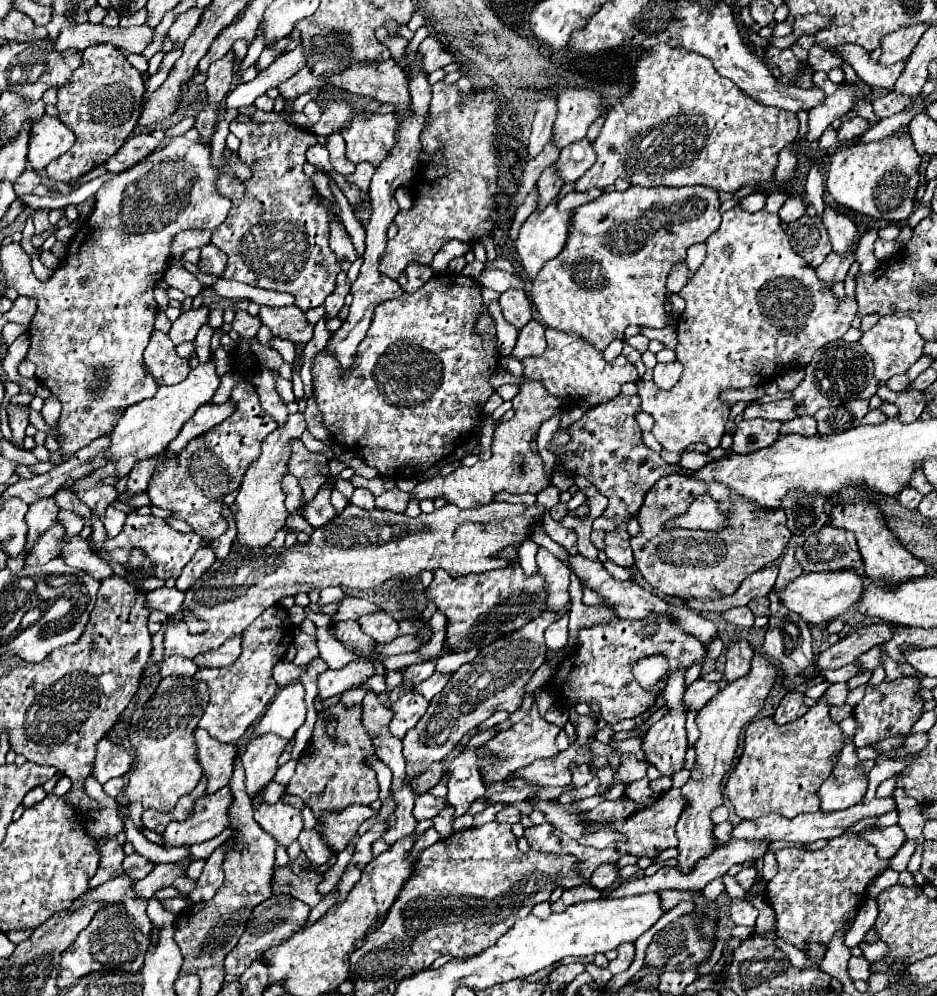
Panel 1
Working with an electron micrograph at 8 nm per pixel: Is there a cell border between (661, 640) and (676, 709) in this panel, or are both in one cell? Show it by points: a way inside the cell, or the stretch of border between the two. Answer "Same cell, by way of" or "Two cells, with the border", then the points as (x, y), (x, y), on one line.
Two cells, with the border (662, 694), (662, 691), (665, 691), (667, 679), (669, 679), (669, 676), (673, 674), (674, 671), (680, 670), (681, 668), (686, 669)

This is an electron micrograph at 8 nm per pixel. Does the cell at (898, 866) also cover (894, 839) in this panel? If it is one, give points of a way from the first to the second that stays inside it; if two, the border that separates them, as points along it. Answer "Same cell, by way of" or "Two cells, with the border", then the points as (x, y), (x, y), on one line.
Two cells, with the border (889, 861), (903, 847), (903, 844), (905, 844), (905, 842), (907, 842), (908, 839)

